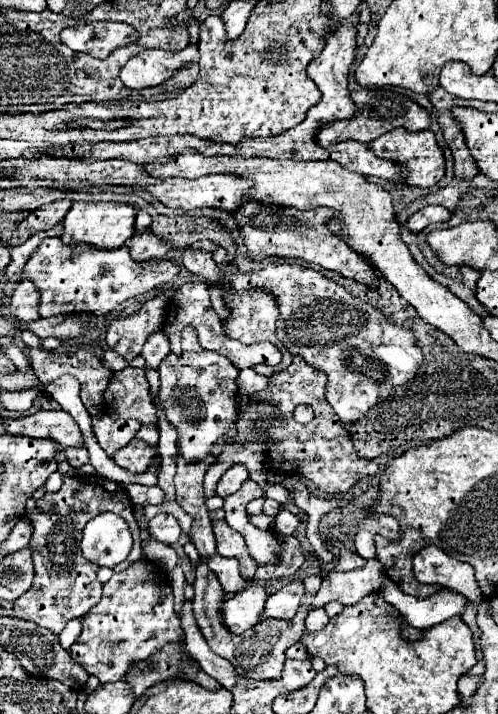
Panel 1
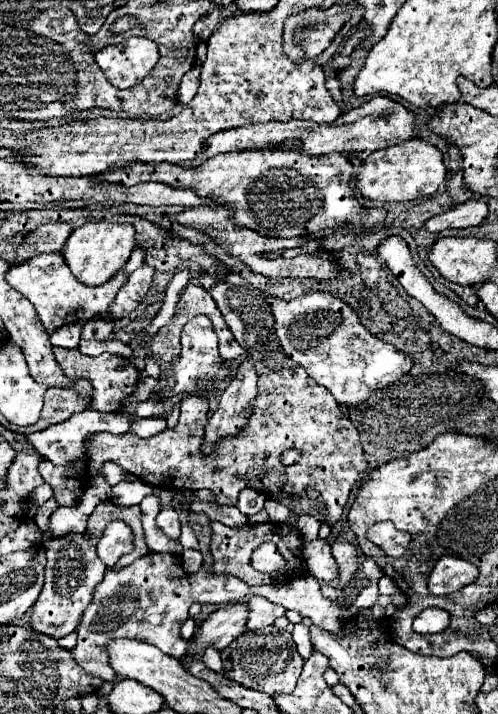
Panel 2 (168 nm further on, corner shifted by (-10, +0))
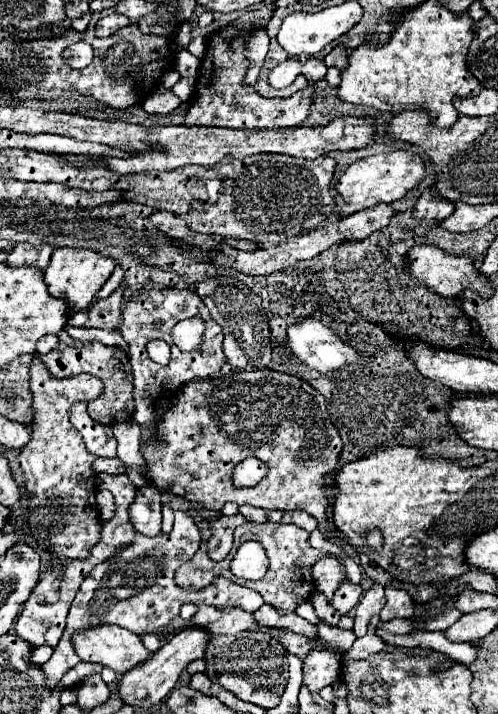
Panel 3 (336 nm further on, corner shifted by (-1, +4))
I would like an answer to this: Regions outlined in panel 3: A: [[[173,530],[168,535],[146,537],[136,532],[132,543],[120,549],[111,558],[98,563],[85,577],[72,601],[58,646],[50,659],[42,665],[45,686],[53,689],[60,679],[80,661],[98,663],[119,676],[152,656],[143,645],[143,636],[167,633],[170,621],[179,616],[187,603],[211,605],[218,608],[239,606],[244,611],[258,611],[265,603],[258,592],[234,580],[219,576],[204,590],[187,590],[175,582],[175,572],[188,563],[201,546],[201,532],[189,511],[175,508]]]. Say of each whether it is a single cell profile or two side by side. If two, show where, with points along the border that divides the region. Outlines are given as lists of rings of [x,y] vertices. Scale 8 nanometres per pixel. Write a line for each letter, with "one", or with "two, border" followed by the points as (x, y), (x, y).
A: two, border (141, 638), (130, 629), (117, 624), (100, 624), (80, 630), (71, 640), (80, 660)

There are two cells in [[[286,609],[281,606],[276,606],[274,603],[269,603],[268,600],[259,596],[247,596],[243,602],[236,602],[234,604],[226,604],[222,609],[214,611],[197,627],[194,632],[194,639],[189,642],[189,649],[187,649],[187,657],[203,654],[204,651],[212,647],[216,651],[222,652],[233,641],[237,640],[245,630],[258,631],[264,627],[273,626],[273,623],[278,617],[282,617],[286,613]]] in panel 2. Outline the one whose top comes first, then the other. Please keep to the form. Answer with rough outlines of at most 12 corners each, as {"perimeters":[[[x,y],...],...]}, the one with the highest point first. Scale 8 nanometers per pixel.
{"perimeters":[[[247,596],[245,630],[273,626],[284,616],[284,607],[259,596]],[[244,602],[211,613],[194,632],[187,657],[222,652],[245,632]]]}

